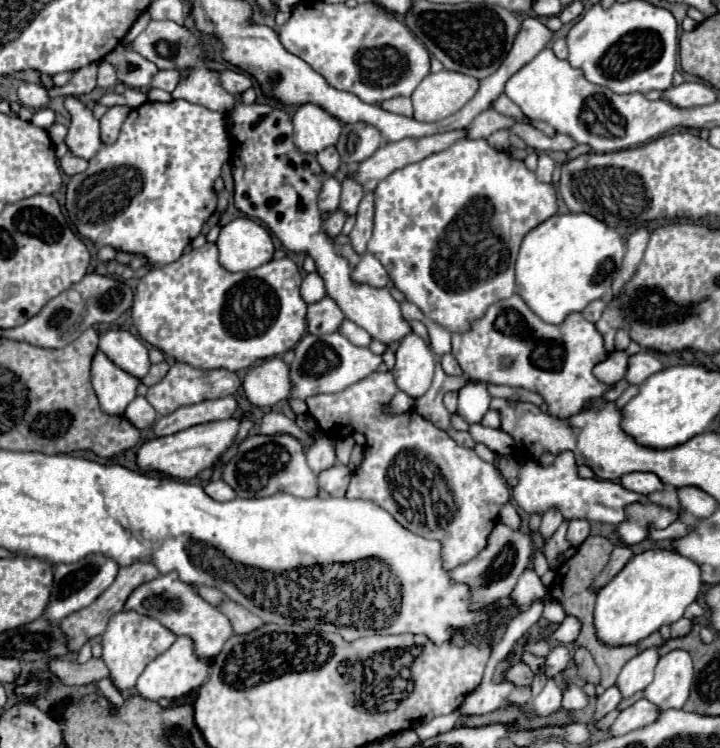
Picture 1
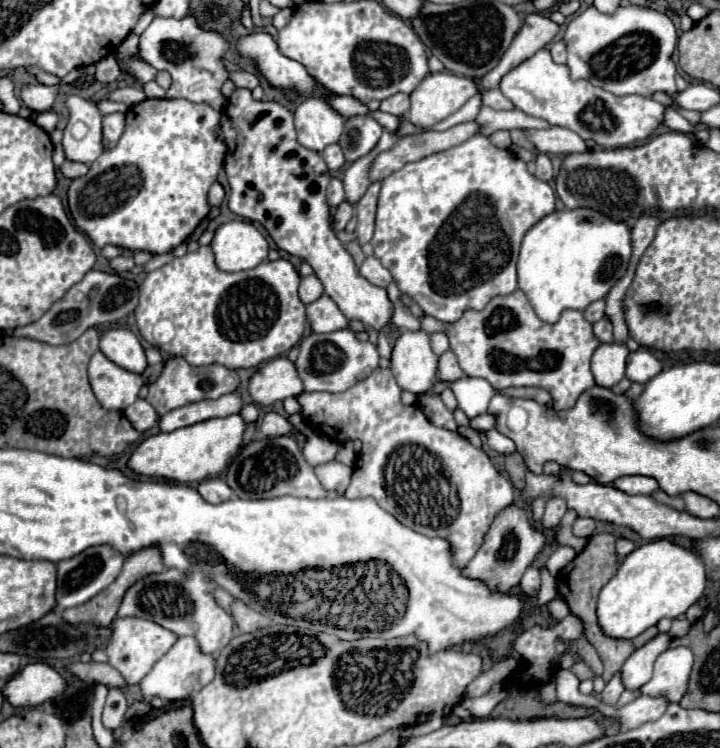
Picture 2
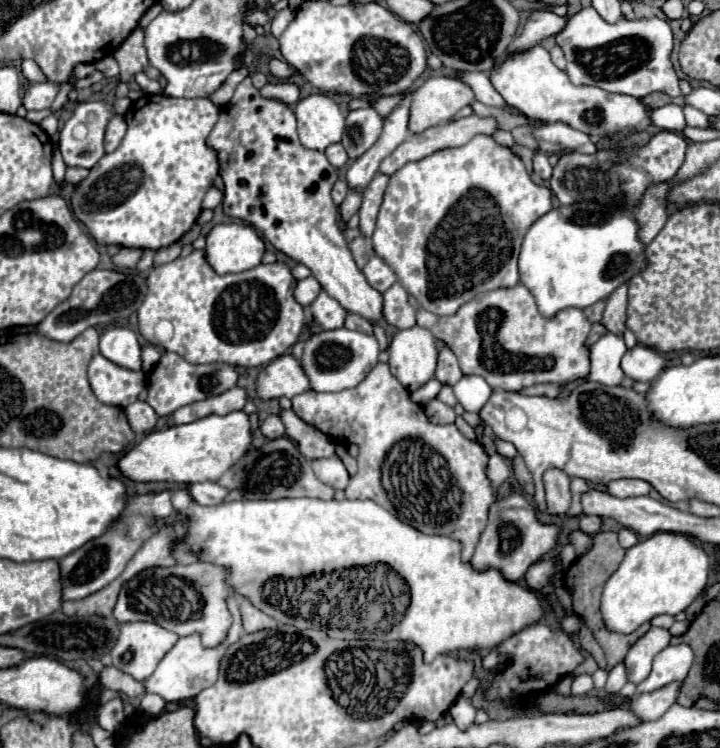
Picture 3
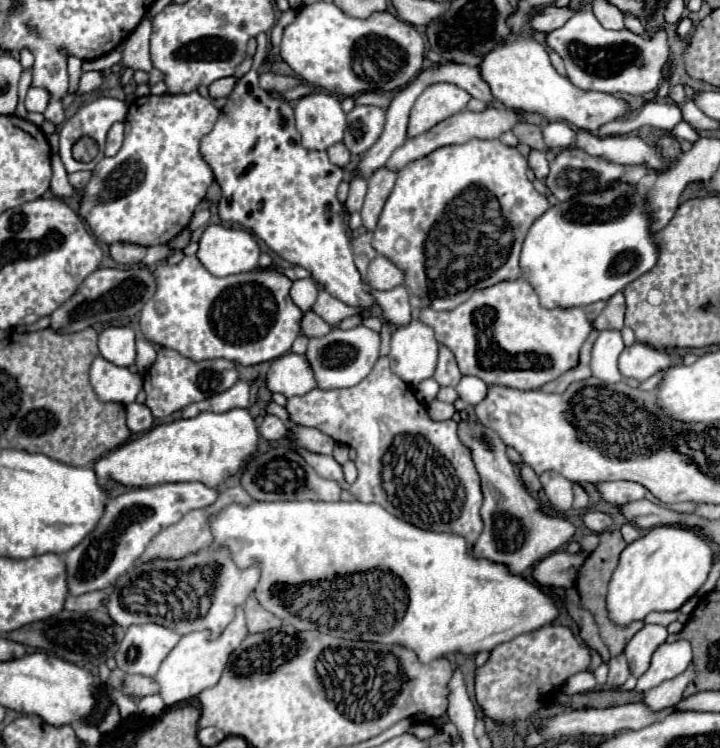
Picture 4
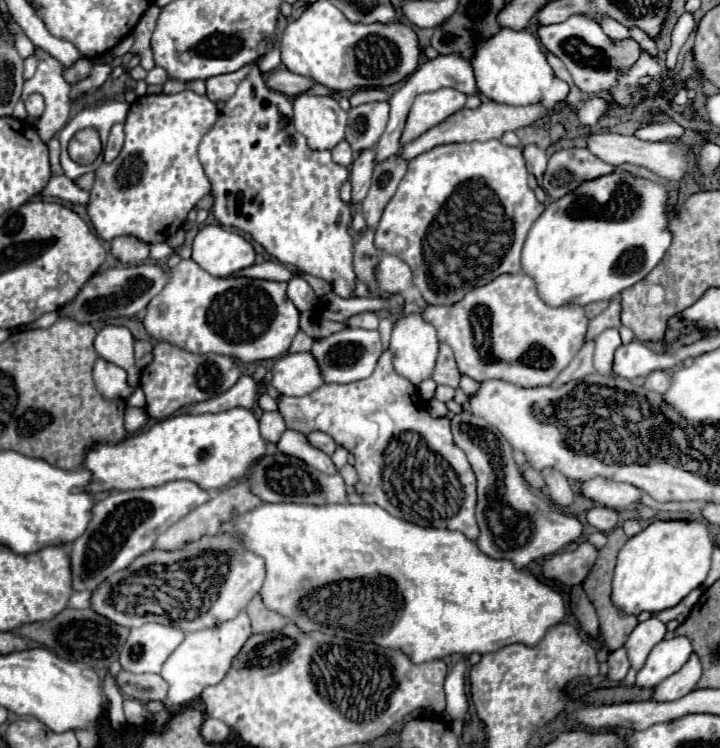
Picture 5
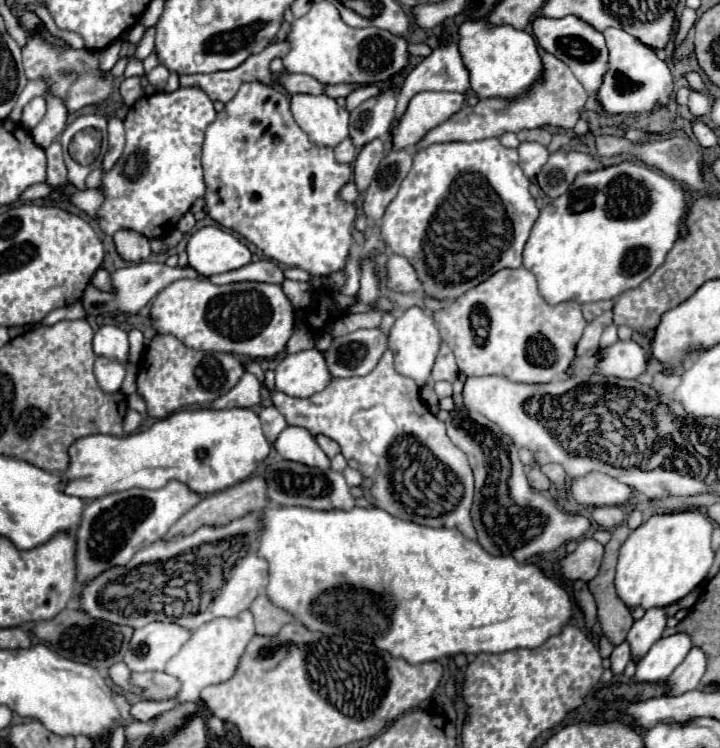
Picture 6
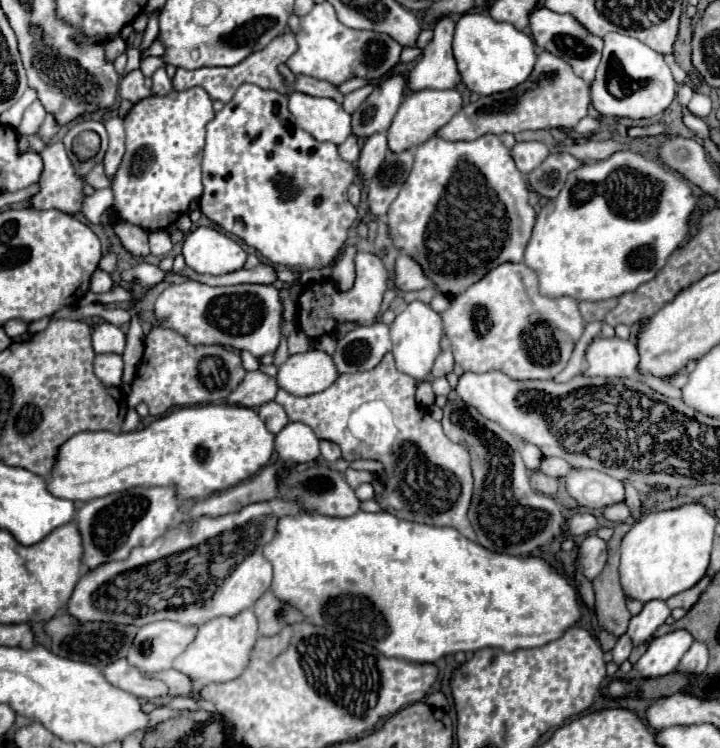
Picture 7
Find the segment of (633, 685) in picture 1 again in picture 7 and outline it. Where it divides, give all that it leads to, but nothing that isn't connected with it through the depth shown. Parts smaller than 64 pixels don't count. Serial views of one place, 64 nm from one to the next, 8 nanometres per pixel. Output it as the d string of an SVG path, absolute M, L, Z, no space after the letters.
M648 600L644 604L642 612L632 616L628 624L628 636L632 638L634 644L642 644L652 638L652 632L664 624L664 620L670 616L670 608L666 606L664 600Z

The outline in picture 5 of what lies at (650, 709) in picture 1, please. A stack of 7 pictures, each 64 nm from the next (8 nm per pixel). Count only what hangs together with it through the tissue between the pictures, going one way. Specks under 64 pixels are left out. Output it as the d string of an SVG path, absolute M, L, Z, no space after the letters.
M692 654L690 660L684 664L684 668L680 668L680 672L672 674L668 680L664 680L662 684L656 686L654 700L668 702L668 700L682 698L684 694L688 694L688 692L694 690L694 686L700 680L700 676L702 676L700 658L696 654Z

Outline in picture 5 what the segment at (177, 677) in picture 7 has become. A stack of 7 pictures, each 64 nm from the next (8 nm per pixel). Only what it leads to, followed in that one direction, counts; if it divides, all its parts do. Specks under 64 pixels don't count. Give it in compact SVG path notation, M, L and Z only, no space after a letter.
M120 672L116 684L124 694L140 702L164 702L168 696L168 682L160 674Z

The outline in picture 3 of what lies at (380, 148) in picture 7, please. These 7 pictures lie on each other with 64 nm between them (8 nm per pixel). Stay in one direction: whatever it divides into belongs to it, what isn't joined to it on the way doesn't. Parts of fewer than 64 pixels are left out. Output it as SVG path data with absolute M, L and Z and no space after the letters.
M348 192L346 200L340 204L340 214L342 214L342 220L348 222L350 216L354 216L354 212L358 212L360 208L360 192Z

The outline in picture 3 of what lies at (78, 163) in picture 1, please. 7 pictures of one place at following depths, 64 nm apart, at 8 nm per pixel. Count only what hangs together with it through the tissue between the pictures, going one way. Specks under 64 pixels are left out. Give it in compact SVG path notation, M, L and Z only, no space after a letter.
M68 168L66 170L66 182L74 184L74 186L78 186L86 176L88 176L86 168Z

